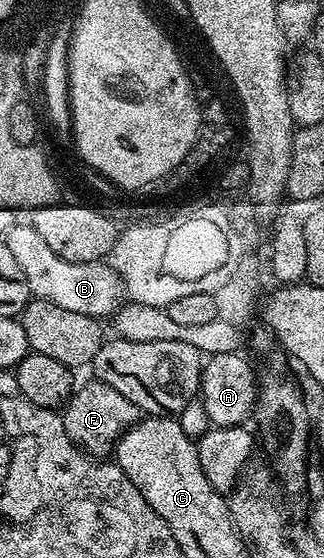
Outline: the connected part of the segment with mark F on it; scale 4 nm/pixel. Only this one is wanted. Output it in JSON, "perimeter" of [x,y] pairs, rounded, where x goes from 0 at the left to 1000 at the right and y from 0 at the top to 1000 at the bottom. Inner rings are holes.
{"perimeter":[[[281,679],[278,685],[259,692],[244,690],[225,706],[219,706],[213,719],[191,735],[191,758],[198,760],[201,778],[213,781],[235,797],[250,801],[281,819],[321,821],[330,819],[373,785],[380,772],[407,765],[432,749],[432,737],[389,710],[373,708],[346,695],[343,690],[321,688],[302,679]]]}

